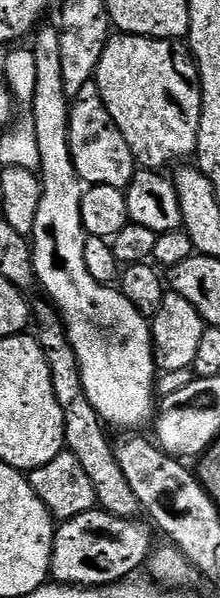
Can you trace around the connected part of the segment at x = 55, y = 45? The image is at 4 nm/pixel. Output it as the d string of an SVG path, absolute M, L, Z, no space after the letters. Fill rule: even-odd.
M54 24L46 25L34 34L36 37L33 64L37 67L37 83L34 93L29 97L29 116L35 123L35 134L41 151L38 172L42 180L40 206L37 207L36 222L33 223L29 236L31 260L35 263L35 279L38 288L43 288L48 293L46 296L50 304L55 306L63 319L63 328L67 330L67 338L79 360L85 395L89 395L89 403L93 403L97 415L104 425L112 430L139 431L146 421L148 424L152 420L157 409L155 342L151 340L148 318L142 317L137 307L133 307L133 303L129 303L129 299L125 299L125 295L120 293L118 288L97 282L86 269L89 260L89 238L81 223L81 199L85 186L79 180L77 167L73 167L73 155L69 147L71 101L65 91L65 83L61 83L61 39Z

